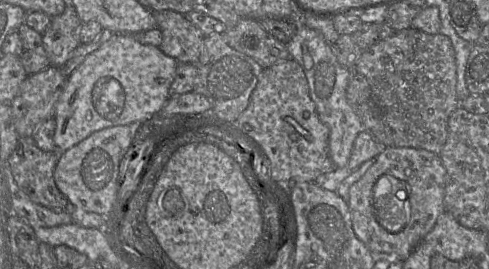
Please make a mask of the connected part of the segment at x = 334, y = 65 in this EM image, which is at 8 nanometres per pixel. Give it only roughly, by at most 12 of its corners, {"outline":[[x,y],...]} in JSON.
{"outline":[[299,23],[286,44],[304,70],[334,166],[364,128],[346,98],[353,70]]}

